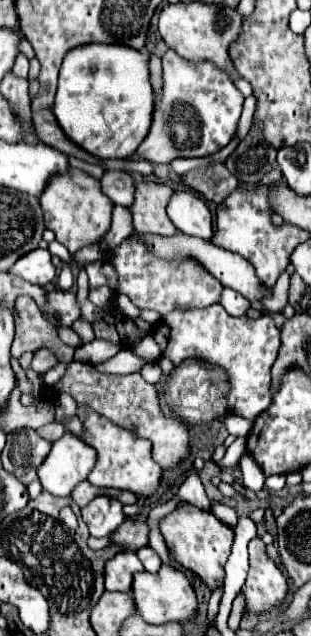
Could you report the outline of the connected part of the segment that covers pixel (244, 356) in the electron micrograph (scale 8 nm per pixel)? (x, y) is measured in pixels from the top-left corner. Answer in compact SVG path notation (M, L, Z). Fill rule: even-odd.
M219 303L205 309L177 309L173 313L161 315L161 319L151 329L163 355L167 355L173 365L179 365L187 357L197 357L219 365L227 371L231 381L231 391L227 393L229 411L253 421L261 411L271 405L271 367L279 353L279 329L269 313L257 319L233 317Z

